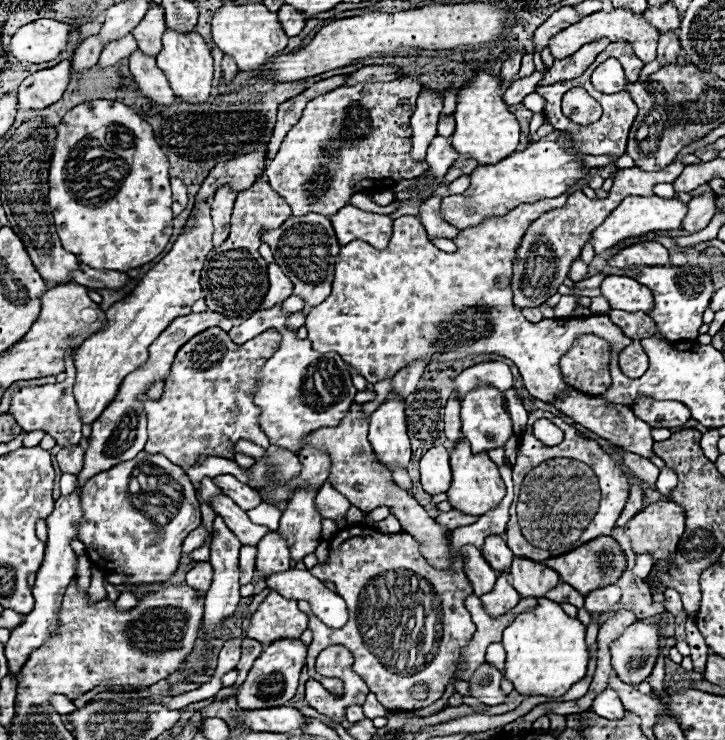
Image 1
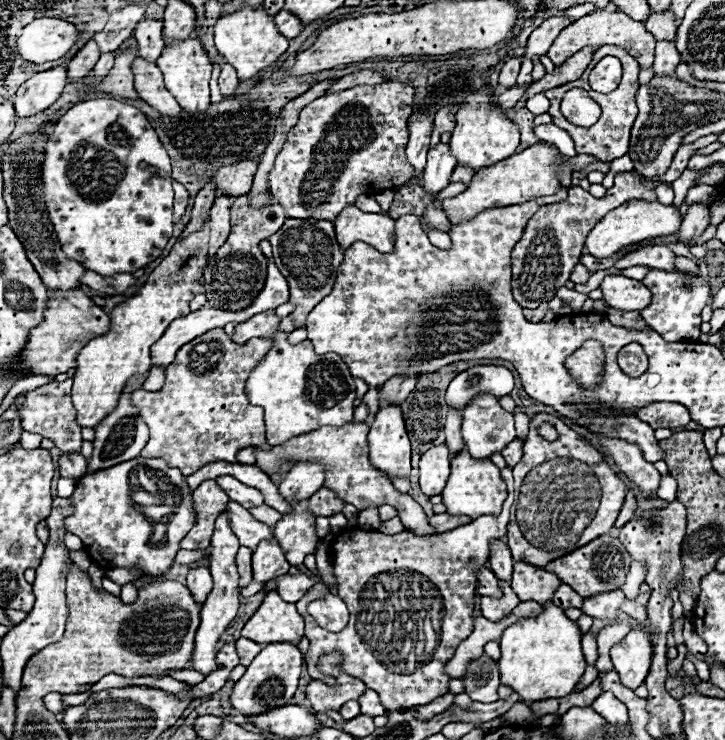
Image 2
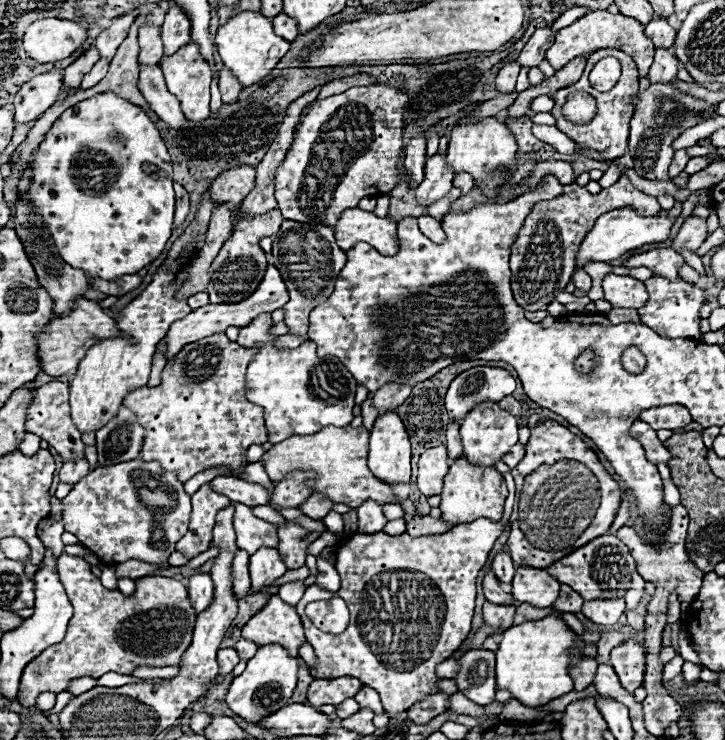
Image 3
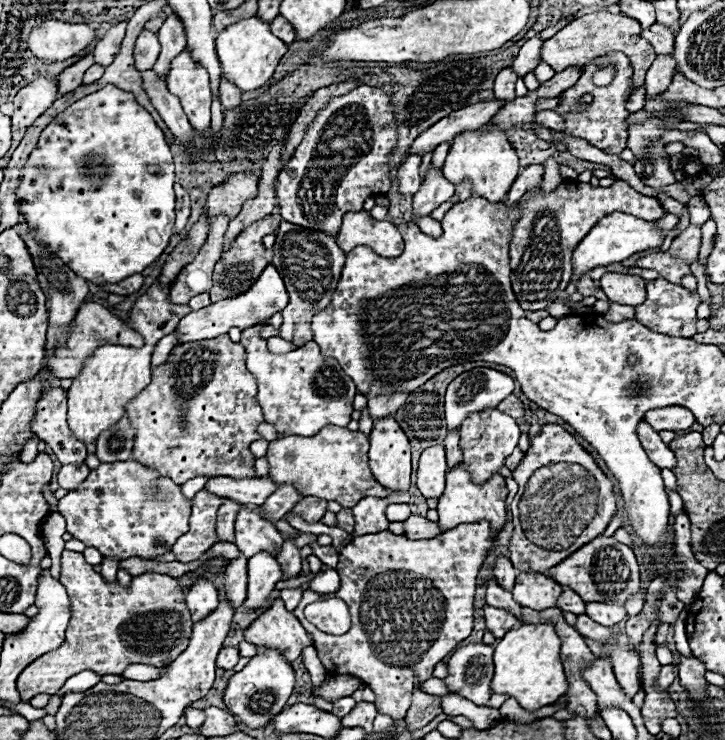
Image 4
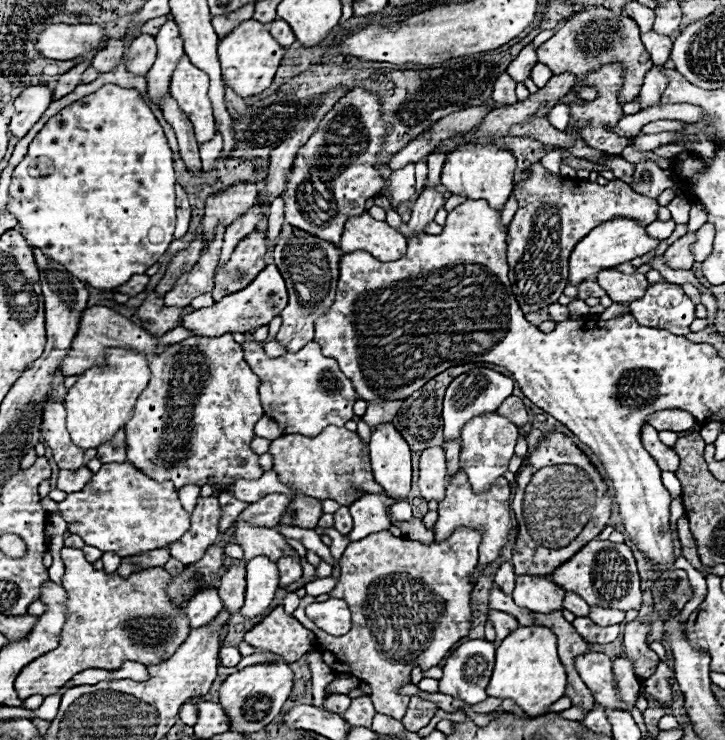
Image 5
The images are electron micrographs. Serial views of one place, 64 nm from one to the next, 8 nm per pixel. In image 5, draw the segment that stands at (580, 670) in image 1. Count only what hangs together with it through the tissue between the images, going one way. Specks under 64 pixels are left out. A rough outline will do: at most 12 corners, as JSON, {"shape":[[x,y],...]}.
{"shape":[[520,626],[496,648],[488,696],[546,714],[566,690],[556,636]]}

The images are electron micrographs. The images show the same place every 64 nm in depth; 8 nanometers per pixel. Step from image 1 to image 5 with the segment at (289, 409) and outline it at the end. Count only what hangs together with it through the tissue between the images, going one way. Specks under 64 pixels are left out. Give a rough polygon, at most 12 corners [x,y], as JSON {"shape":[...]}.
{"shape":[[252,332],[244,358],[264,416],[316,436],[352,420],[354,386],[316,342],[268,358]]}

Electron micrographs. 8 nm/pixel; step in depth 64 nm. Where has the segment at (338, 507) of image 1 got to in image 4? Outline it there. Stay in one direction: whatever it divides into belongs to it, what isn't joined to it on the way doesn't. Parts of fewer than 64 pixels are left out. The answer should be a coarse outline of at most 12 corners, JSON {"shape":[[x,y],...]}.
{"shape":[[304,496],[292,508],[306,522],[318,522],[328,502]]}

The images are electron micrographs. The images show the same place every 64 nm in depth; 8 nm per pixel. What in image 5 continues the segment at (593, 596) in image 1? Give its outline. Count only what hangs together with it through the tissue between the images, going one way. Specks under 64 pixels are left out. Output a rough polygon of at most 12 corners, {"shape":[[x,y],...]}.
{"shape":[[590,606],[588,618],[598,626],[624,620],[622,610]]}

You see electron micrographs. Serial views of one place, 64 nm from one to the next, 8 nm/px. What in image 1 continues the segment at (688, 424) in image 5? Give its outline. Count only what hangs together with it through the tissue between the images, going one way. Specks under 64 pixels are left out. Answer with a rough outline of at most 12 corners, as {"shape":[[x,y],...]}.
{"shape":[[638,398],[632,410],[652,428],[674,428],[692,418],[676,400]]}

